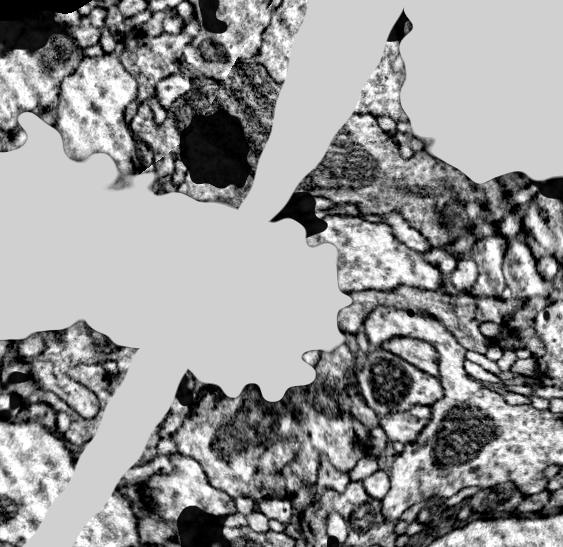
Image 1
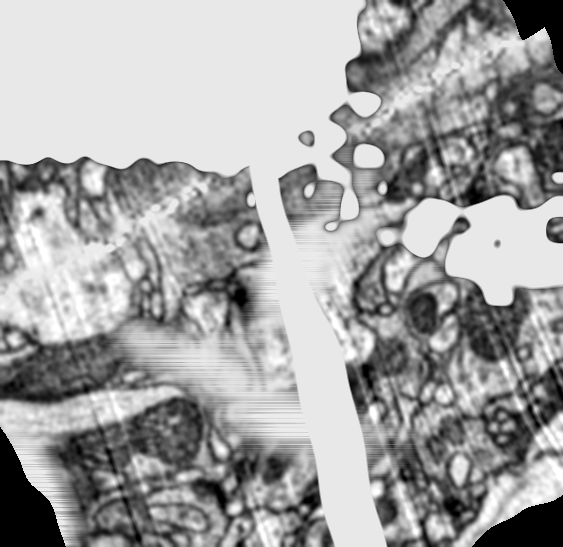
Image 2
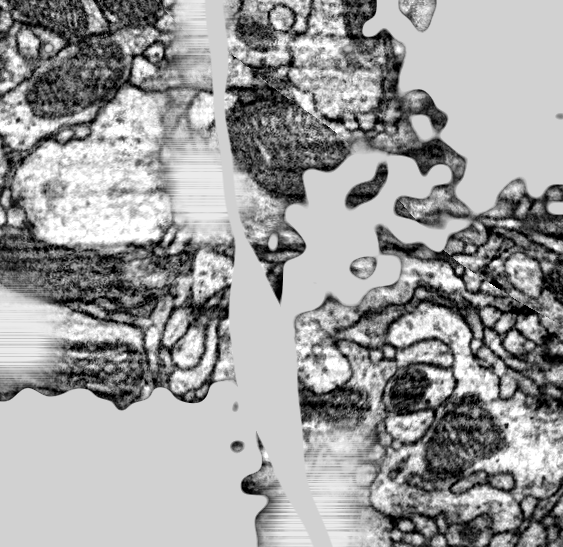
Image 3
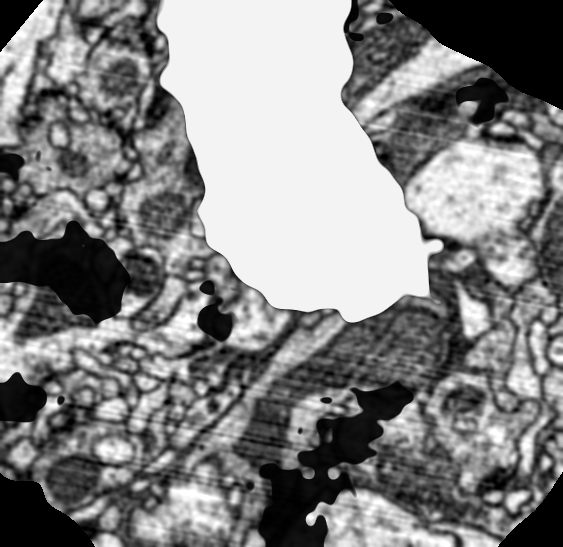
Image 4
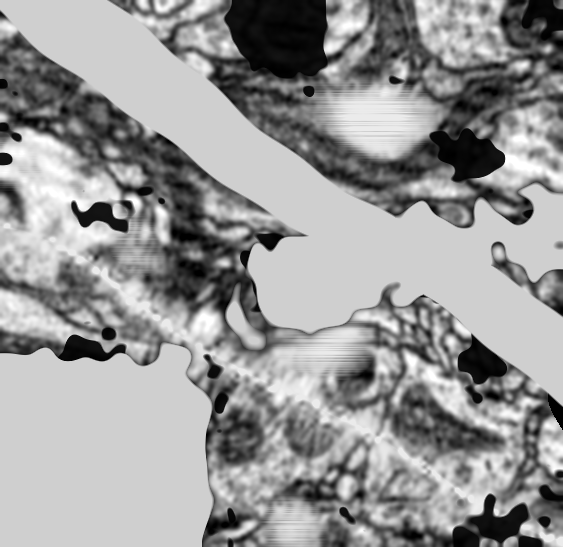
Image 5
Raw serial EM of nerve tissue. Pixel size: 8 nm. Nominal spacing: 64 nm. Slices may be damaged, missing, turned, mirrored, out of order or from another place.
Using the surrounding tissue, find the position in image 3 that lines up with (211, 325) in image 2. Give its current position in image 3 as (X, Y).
(202, 291)

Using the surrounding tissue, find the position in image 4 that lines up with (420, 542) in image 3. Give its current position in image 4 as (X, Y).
(8, 203)

